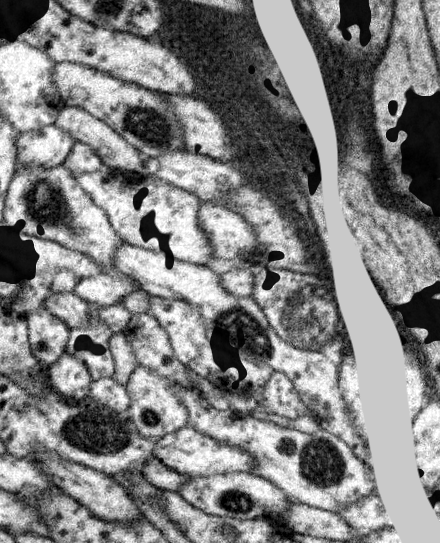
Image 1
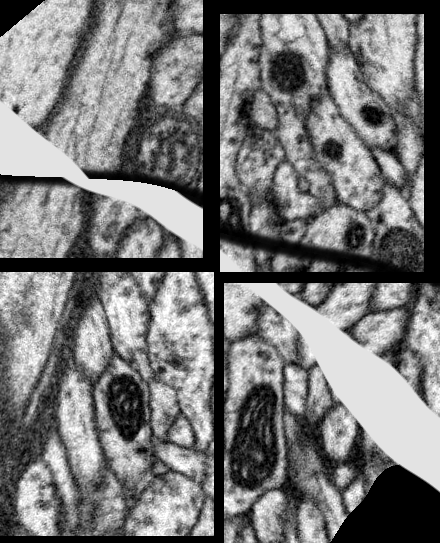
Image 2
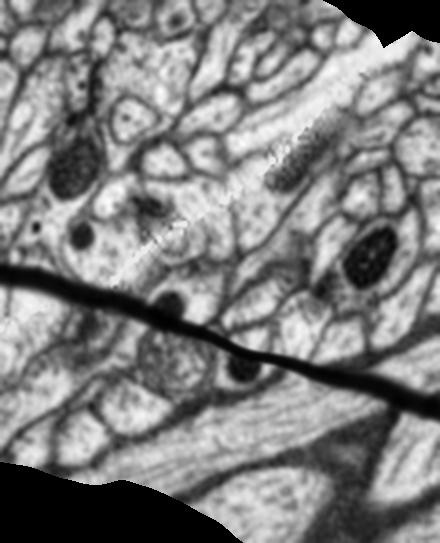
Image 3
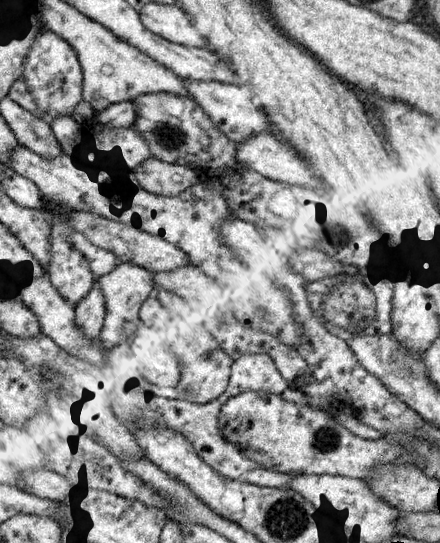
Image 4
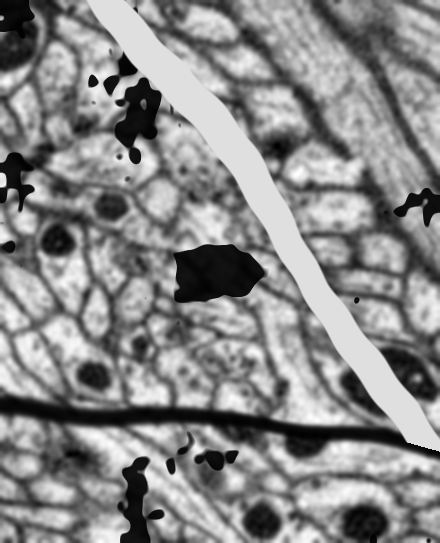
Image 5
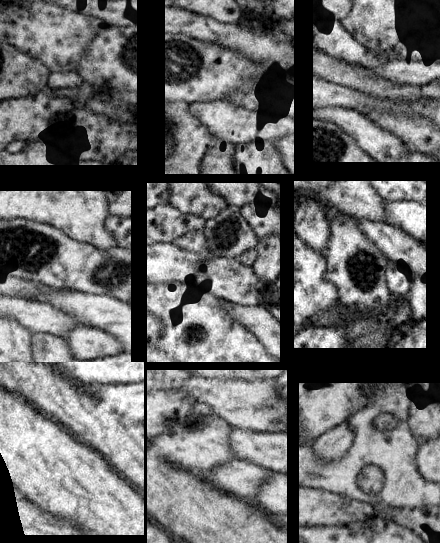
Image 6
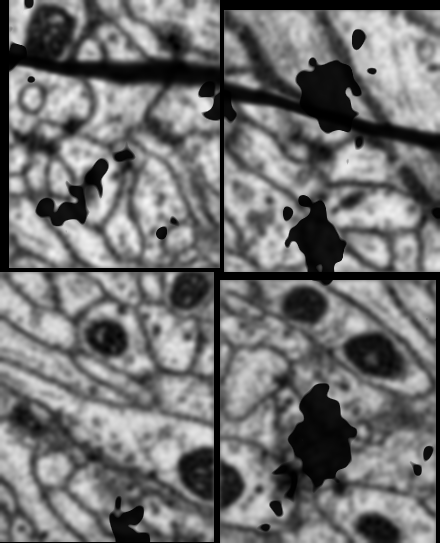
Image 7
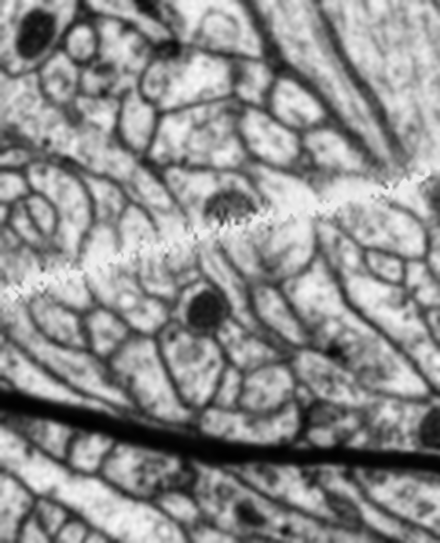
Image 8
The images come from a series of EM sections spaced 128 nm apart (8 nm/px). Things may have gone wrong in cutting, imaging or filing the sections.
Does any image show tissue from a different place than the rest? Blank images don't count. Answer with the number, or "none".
none

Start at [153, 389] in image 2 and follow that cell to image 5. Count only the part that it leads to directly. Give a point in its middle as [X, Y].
[160, 199]

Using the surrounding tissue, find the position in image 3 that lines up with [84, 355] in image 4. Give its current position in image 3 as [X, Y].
[149, 159]

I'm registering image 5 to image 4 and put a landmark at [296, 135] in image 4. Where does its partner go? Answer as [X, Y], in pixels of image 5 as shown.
[318, 130]

